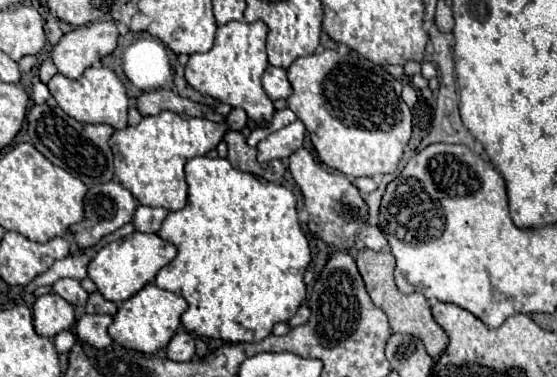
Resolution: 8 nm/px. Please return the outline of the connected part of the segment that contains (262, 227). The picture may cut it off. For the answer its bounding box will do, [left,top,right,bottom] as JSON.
[154,156,310,342]

